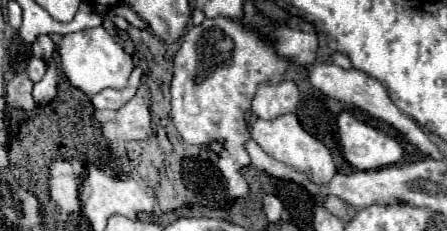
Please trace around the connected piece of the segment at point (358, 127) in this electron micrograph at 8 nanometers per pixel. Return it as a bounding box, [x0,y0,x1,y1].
[337,112,403,170]

